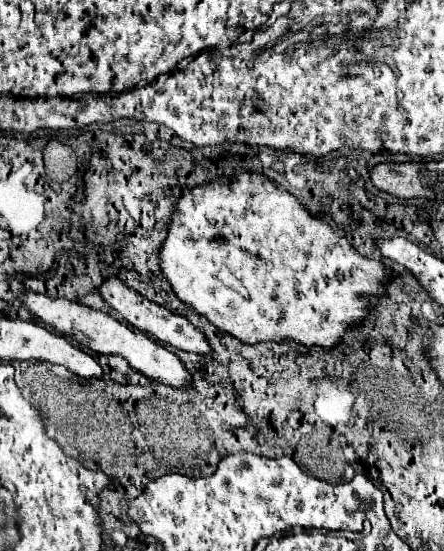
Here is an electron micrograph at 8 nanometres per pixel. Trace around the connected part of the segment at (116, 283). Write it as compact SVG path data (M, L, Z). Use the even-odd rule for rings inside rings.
M110 276L106 278L100 288L98 288L102 300L108 304L108 308L116 310L130 326L134 326L136 330L144 332L144 334L150 334L154 338L158 338L160 342L166 342L174 348L180 348L180 350L186 350L186 352L196 352L196 354L208 354L210 348L208 348L208 342L204 338L204 334L200 330L196 330L184 316L178 316L178 314L172 314L170 310L166 310L164 306L144 298L140 292L128 288L120 278L116 276Z

